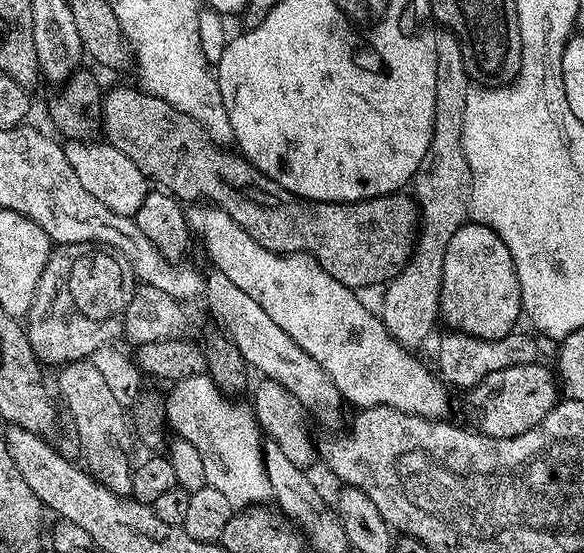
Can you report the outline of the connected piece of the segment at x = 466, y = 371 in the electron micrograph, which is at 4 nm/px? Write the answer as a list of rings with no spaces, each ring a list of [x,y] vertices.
[[[515,330],[499,340],[477,340],[474,336],[468,336],[463,332],[447,331],[445,333],[447,336],[438,344],[437,375],[451,389],[473,390],[478,387],[478,383],[484,377],[496,370],[504,370],[508,366],[535,363],[539,359],[538,344],[533,340],[535,337],[529,331],[527,332]]]

